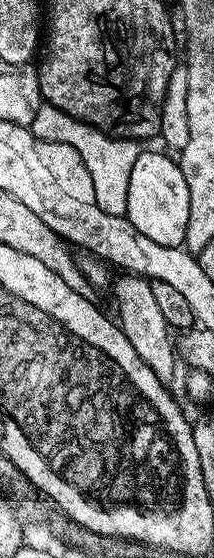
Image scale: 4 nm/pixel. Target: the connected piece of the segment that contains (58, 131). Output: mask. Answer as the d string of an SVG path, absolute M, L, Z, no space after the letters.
M43 104L39 108L31 129L39 140L67 144L75 148L91 176L91 184L95 184L95 200L99 208L112 214L126 213L131 168L134 167L139 153L138 143L134 139L112 137L105 131L97 130L87 122L80 122L78 118L72 118L67 112L48 104Z

